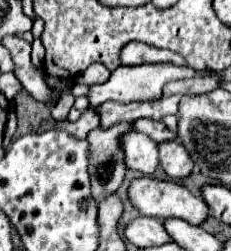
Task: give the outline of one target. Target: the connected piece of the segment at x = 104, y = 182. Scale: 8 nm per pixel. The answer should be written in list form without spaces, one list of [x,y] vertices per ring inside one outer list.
[[[116,123],[108,129],[94,129],[88,133],[88,141],[92,147],[90,157],[90,181],[94,199],[102,199],[114,193],[126,175],[124,151],[120,147],[120,135],[128,133],[132,123]]]

